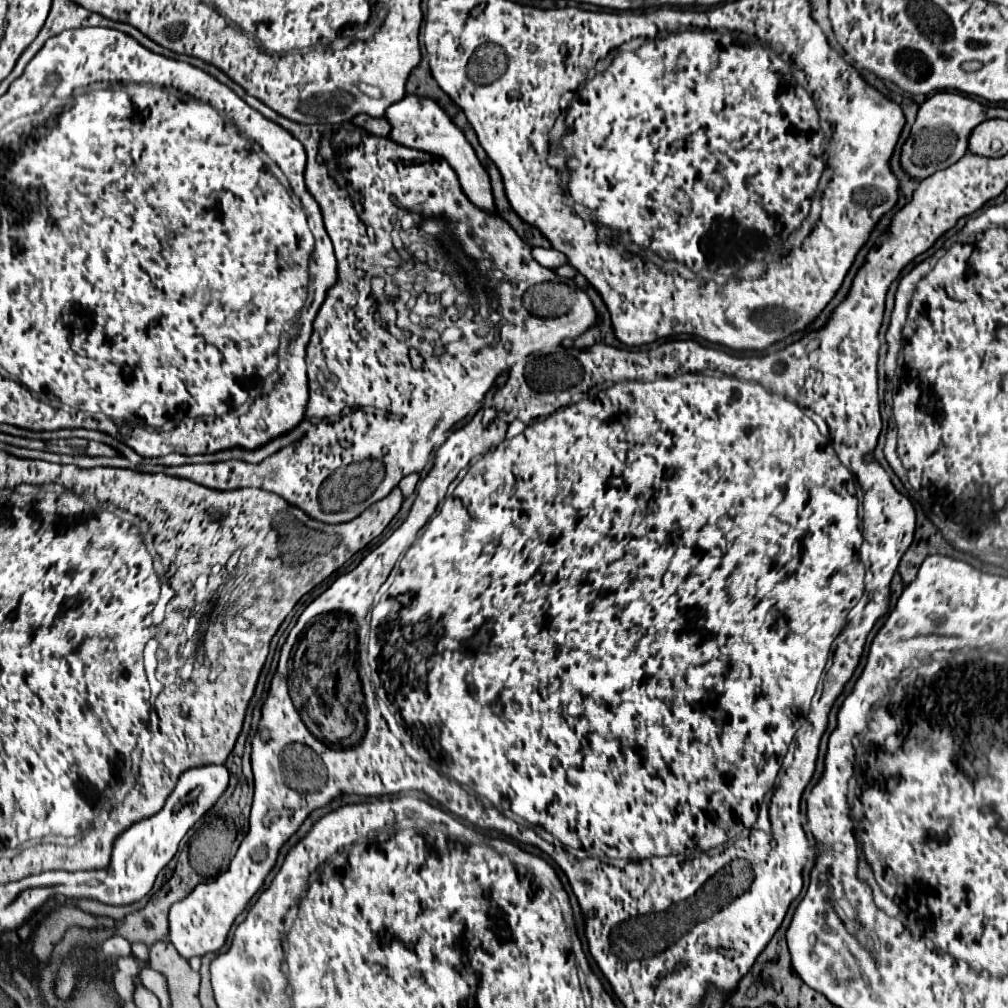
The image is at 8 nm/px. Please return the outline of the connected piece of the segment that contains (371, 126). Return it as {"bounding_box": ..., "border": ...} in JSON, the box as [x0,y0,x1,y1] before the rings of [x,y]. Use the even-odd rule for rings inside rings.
{"bounding_box":[351,115,389,137],"border":[[[357,115],[351,121],[353,121],[353,125],[361,127],[361,129],[373,133],[373,135],[381,135],[381,137],[387,137],[389,135],[389,123],[383,117],[381,119],[373,119],[369,115]]]}

